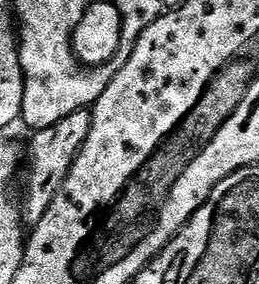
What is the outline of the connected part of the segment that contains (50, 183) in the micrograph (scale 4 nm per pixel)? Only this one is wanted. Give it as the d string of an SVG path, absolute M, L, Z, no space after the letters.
M90 110L69 113L49 129L34 132L31 139L31 152L25 155L25 175L27 171L27 196L21 199L21 210L28 224L40 223L45 217L45 209L53 201L57 189L69 177L69 169L73 169L73 161L81 153L81 145L85 145L85 137L89 137L89 129L93 129Z

